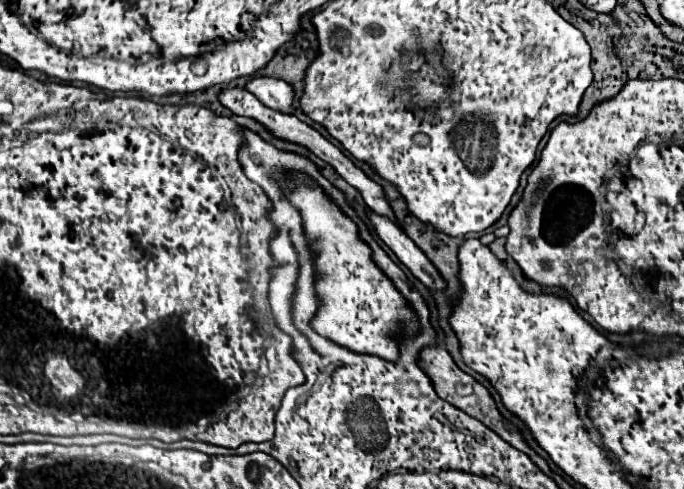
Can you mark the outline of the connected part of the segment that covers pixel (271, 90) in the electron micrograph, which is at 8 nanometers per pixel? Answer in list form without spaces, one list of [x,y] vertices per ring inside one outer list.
[[[259,76],[259,78],[253,78],[251,82],[247,82],[247,90],[253,92],[265,106],[269,106],[273,110],[289,112],[293,106],[295,90],[291,84],[287,84],[283,80]]]

